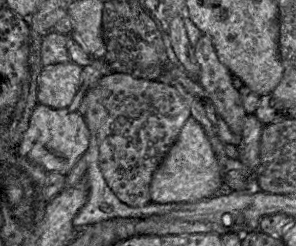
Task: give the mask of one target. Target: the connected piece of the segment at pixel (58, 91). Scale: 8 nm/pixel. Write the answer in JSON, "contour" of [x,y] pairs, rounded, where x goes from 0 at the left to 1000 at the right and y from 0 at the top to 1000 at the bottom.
{"contour":[[[243,248],[142,276],[125,337],[128,419],[179,443],[220,443],[270,350],[277,272]]]}

